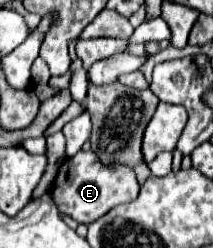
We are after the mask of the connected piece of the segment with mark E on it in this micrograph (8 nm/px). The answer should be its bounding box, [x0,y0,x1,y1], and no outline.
[48,151,140,225]

